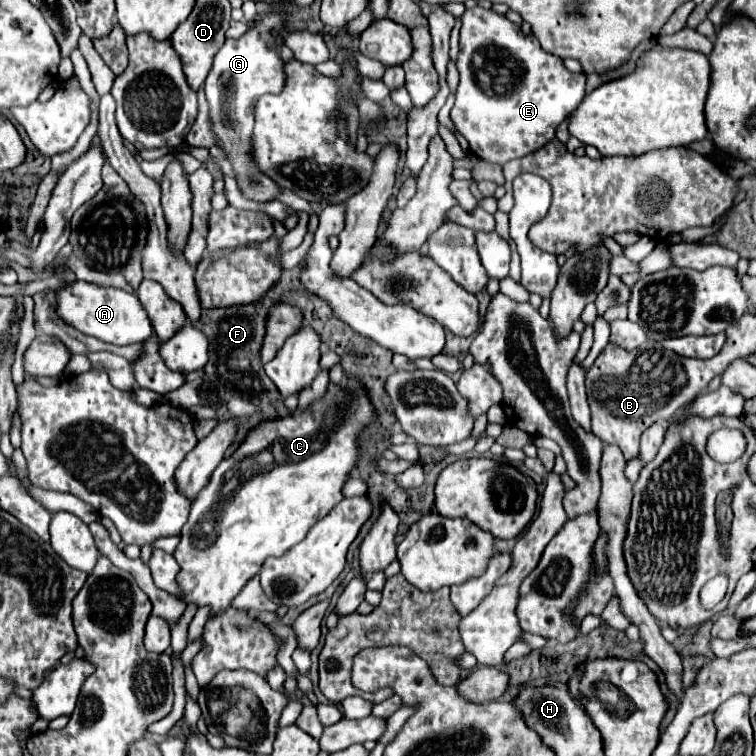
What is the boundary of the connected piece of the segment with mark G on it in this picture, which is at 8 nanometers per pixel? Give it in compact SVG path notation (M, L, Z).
M267 13L261 17L259 25L247 31L239 39L227 39L225 45L215 55L215 63L205 79L205 93L211 105L211 125L221 141L221 149L227 153L229 163L237 171L237 183L241 191L253 201L269 201L277 199L277 183L271 181L267 175L257 171L251 155L249 155L249 141L253 133L253 107L255 101L265 93L279 93L285 83L283 75L283 61L279 57L279 45L283 43L281 33L281 15Z

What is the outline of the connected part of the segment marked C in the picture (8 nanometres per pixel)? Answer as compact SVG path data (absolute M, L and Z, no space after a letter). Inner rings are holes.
M349 379L347 389L329 383L323 401L313 403L311 411L293 411L291 417L267 421L249 431L239 449L219 463L209 483L199 491L191 505L189 521L181 529L181 541L173 553L179 563L177 585L183 603L207 605L209 617L225 611L241 587L259 573L267 557L279 557L299 543L313 523L323 519L341 499L343 485L357 463L357 435L373 419L373 407L361 383Z

